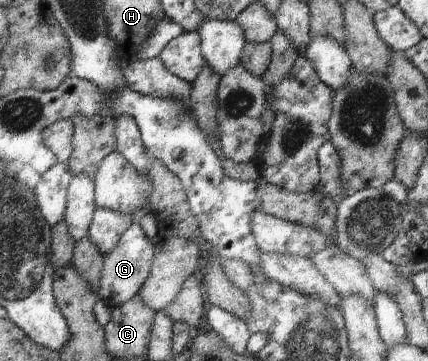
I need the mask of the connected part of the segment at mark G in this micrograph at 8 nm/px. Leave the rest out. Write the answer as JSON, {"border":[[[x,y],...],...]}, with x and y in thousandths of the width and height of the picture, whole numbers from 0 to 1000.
{"border":[[[315,612],[308,618],[306,629],[283,651],[273,679],[243,712],[236,773],[224,809],[231,831],[248,834],[257,845],[283,842],[325,812],[329,789],[348,767],[360,712],[360,670],[343,659],[334,634]]]}

